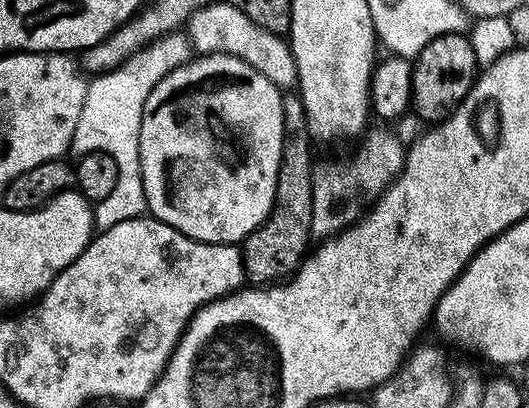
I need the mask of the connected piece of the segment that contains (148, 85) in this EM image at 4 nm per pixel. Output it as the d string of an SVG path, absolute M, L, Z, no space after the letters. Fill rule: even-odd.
M187 32L168 33L142 47L126 63L114 71L95 74L89 80L86 103L82 103L82 115L78 115L78 127L74 127L71 152L79 155L102 151L118 163L118 183L106 199L95 202L94 225L97 230L114 227L126 219L145 216L148 200L142 183L140 166L140 132L142 131L142 107L150 99L150 91L178 67L182 67L193 56L192 42Z

